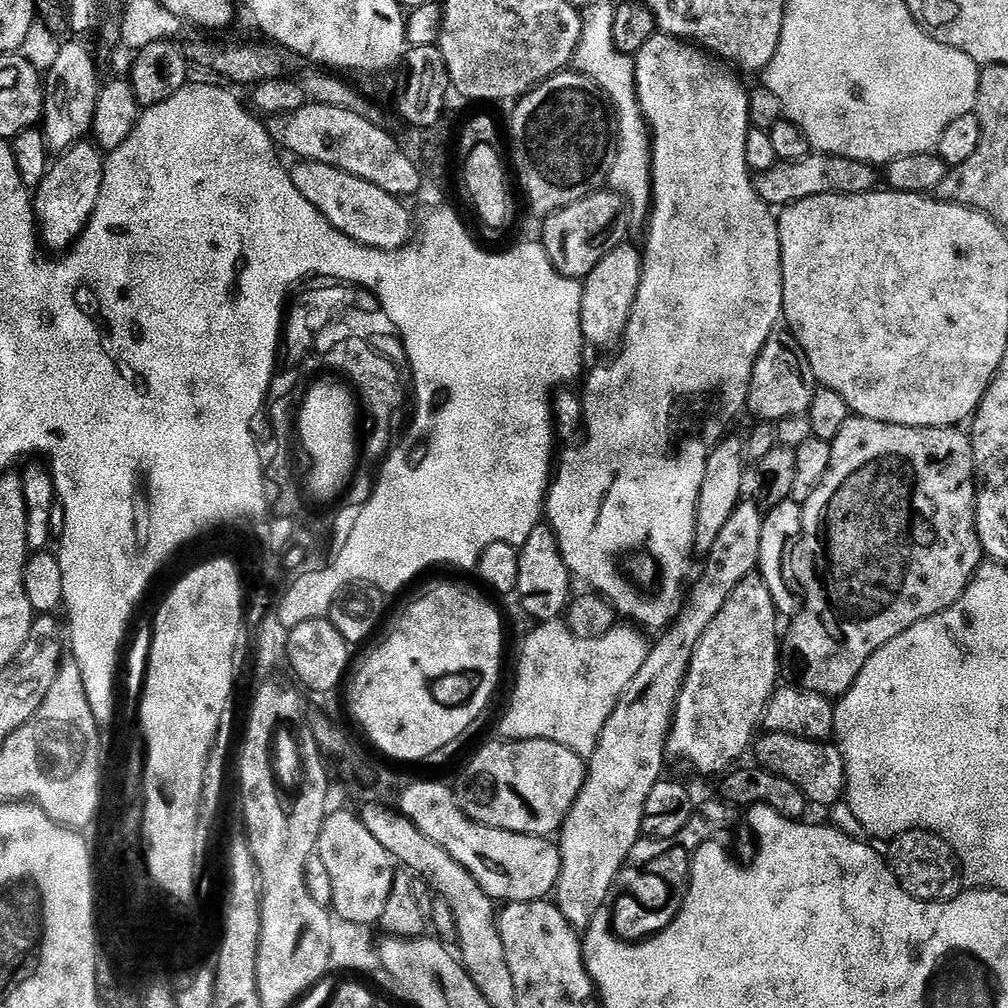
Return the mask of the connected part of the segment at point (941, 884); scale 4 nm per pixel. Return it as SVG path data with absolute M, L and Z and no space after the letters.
M912 828L891 841L886 859L892 873L898 878L902 890L916 900L939 902L950 900L962 891L962 873L952 847L943 840L922 828Z

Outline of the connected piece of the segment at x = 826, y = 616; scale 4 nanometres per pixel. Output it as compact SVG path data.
M849 415L846 426L838 430L838 438L830 441L832 453L830 454L830 470L826 470L826 478L810 494L808 501L802 505L804 517L802 518L802 534L798 545L799 555L804 555L804 572L808 575L808 581L802 591L802 607L795 613L792 624L792 633L788 640L782 644L782 660L792 671L792 676L799 687L806 690L818 690L821 698L839 698L854 686L858 674L862 674L862 666L866 666L874 653L886 642L898 638L910 626L930 618L934 614L944 612L966 590L968 583L974 578L974 574L985 563L984 547L978 538L976 529L976 467L974 466L974 450L972 449L972 437L967 431L959 427L954 428L915 428L914 426L898 426L890 422L874 422L874 418L862 418Z

